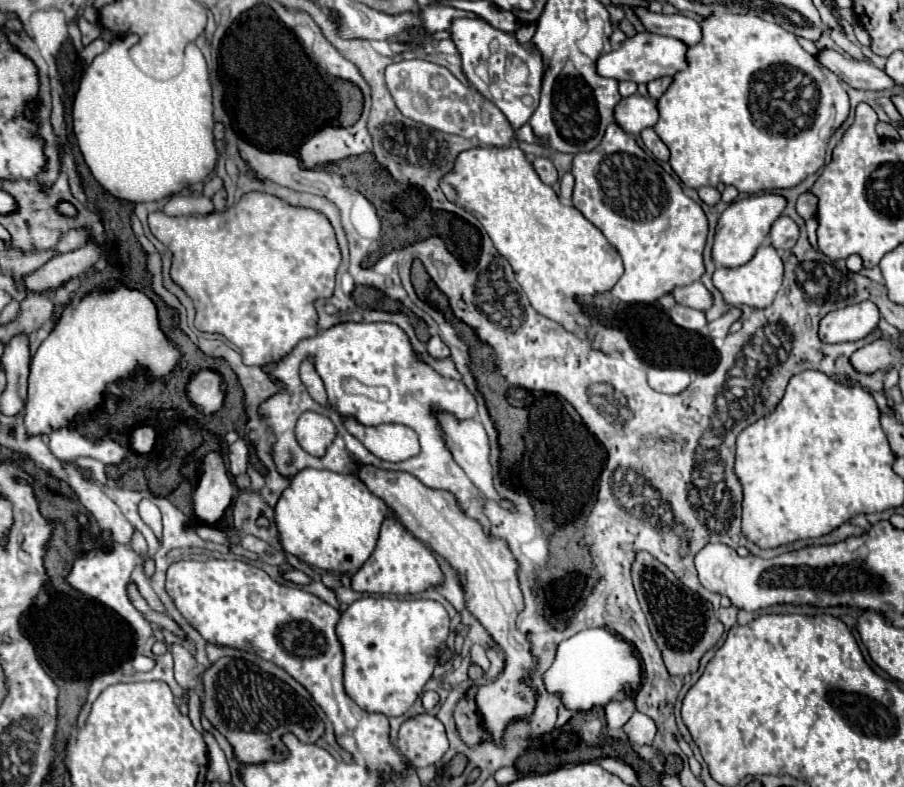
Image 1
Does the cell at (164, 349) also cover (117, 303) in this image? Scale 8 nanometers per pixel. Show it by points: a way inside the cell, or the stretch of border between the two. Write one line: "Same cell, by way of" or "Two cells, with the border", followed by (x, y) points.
Same cell, by way of (142, 327)

